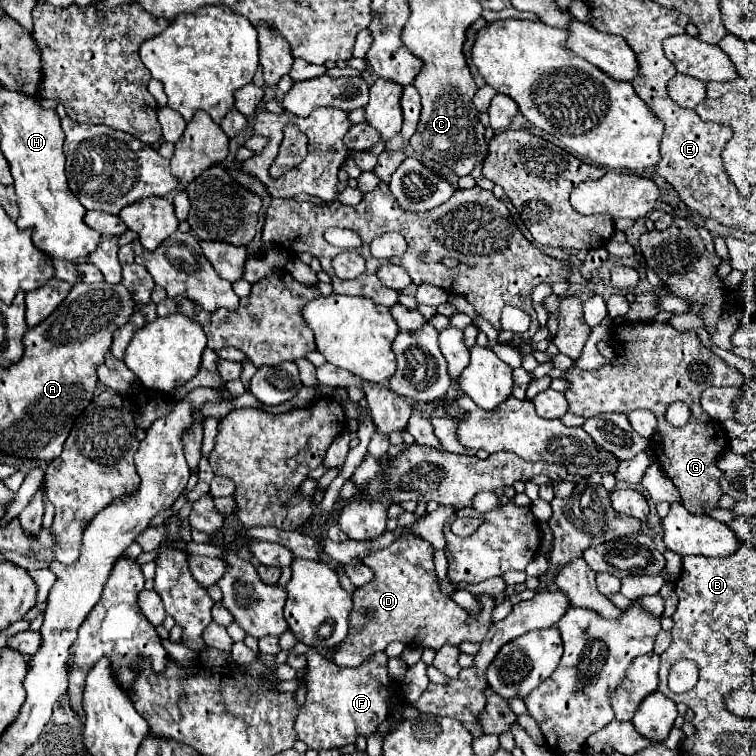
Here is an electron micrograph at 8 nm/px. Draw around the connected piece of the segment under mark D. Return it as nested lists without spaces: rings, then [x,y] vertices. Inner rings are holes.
[[[399,537],[391,547],[369,553],[363,563],[375,571],[375,579],[353,593],[355,605],[349,617],[349,635],[333,657],[337,665],[357,667],[371,653],[385,651],[391,641],[435,651],[439,651],[443,645],[459,647],[463,641],[481,643],[493,625],[491,613],[495,609],[495,597],[477,595],[481,611],[477,617],[473,617],[469,611],[461,609],[447,595],[443,595],[435,573],[433,547],[421,537]],[[365,617],[369,617],[369,621],[365,621]]]

